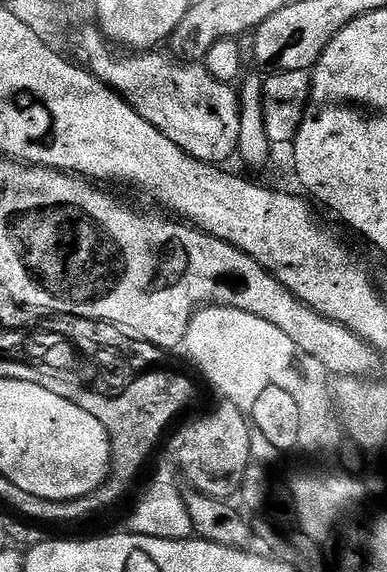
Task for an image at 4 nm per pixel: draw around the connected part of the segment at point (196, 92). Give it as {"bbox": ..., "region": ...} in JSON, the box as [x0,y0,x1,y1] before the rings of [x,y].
{"bbox":[76,27,241,166],"region":[[[91,27],[82,29],[76,36],[76,48],[80,51],[79,63],[86,66],[102,83],[124,97],[125,102],[134,111],[146,118],[146,122],[150,122],[150,126],[166,134],[170,142],[177,144],[187,156],[193,156],[195,160],[220,166],[225,163],[223,160],[237,155],[241,129],[240,97],[233,85],[218,82],[218,78],[206,71],[203,63],[177,62],[167,51],[160,52],[164,50],[121,50],[105,38],[99,27]]]}

